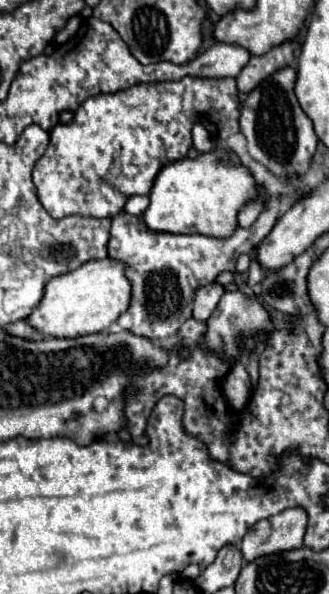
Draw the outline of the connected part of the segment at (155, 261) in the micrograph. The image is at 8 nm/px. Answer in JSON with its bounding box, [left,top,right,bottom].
[109,195,283,341]

